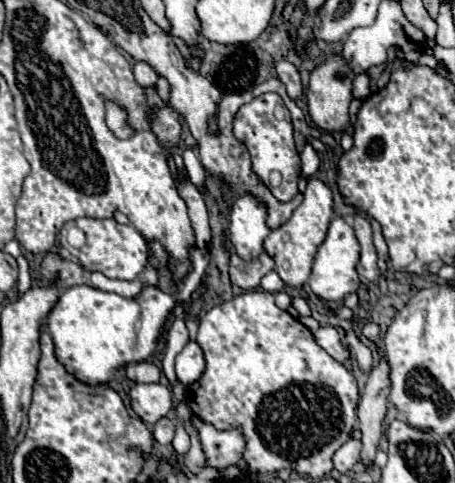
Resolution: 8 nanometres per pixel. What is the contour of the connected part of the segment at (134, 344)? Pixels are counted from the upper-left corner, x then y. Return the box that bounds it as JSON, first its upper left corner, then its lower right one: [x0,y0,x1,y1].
[48,248,210,384]

